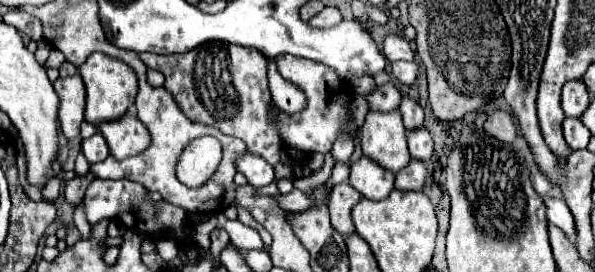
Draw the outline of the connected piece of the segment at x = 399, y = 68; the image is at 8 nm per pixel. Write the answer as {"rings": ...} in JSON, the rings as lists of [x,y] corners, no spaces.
{"rings":[[[395,61],[395,63],[391,63],[391,75],[399,83],[411,87],[413,81],[417,81],[417,77],[419,77],[419,65],[415,61]]]}

